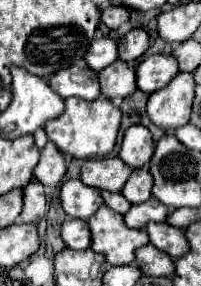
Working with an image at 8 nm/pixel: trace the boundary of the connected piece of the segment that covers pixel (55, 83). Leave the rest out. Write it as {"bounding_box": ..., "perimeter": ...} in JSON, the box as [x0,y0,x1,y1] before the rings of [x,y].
{"bounding_box":[50,65,102,101],"perimeter":[[[78,65],[60,69],[56,75],[52,75],[50,87],[64,99],[80,97],[84,101],[92,101],[102,95],[98,73],[88,67],[78,67]]]}

